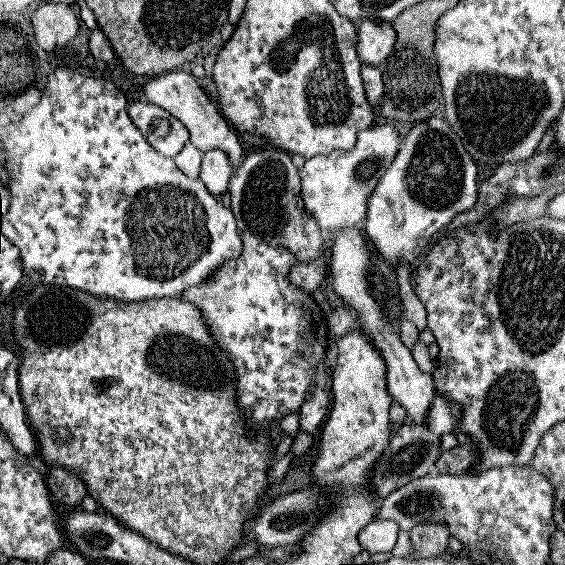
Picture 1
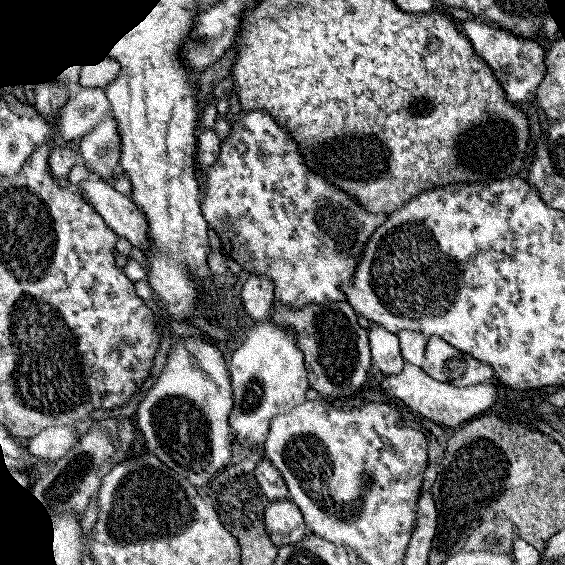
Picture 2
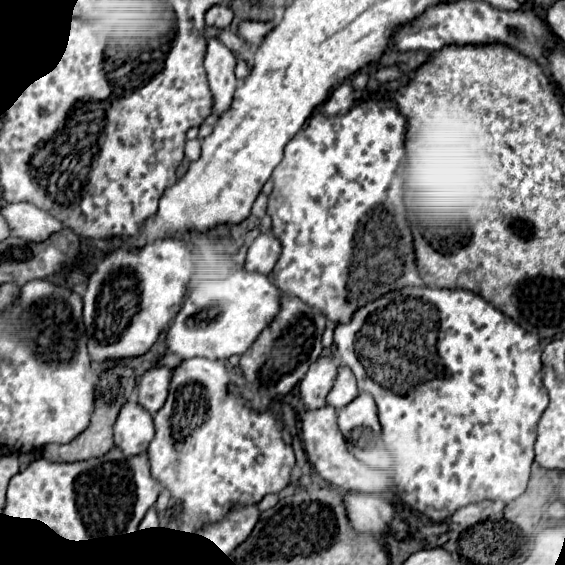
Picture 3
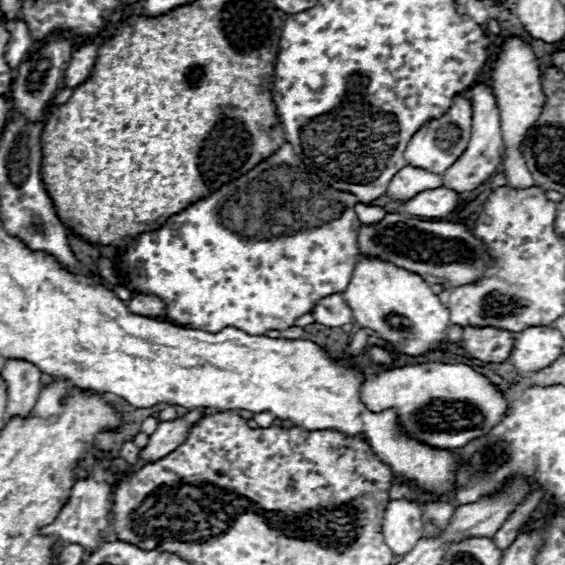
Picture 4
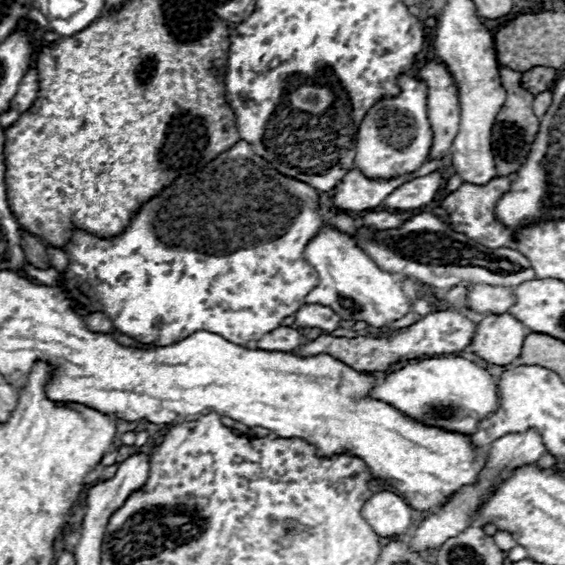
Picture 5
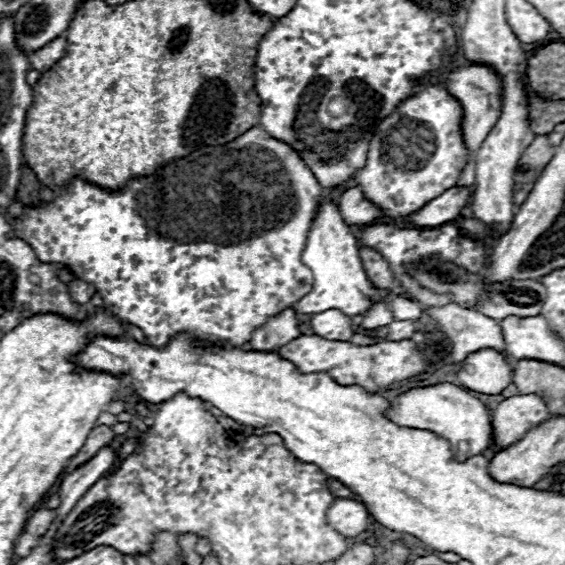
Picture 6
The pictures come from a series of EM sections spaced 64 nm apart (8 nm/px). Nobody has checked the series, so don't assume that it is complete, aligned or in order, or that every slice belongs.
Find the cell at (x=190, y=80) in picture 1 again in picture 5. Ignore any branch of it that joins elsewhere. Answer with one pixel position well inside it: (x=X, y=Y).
(x=445, y=116)

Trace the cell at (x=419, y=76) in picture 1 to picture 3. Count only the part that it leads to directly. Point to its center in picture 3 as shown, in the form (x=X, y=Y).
(x=114, y=384)

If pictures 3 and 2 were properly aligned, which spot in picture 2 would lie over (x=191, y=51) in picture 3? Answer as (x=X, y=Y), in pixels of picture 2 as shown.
(x=66, y=202)

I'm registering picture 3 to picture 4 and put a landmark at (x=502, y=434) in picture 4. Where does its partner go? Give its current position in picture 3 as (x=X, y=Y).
(x=73, y=356)

